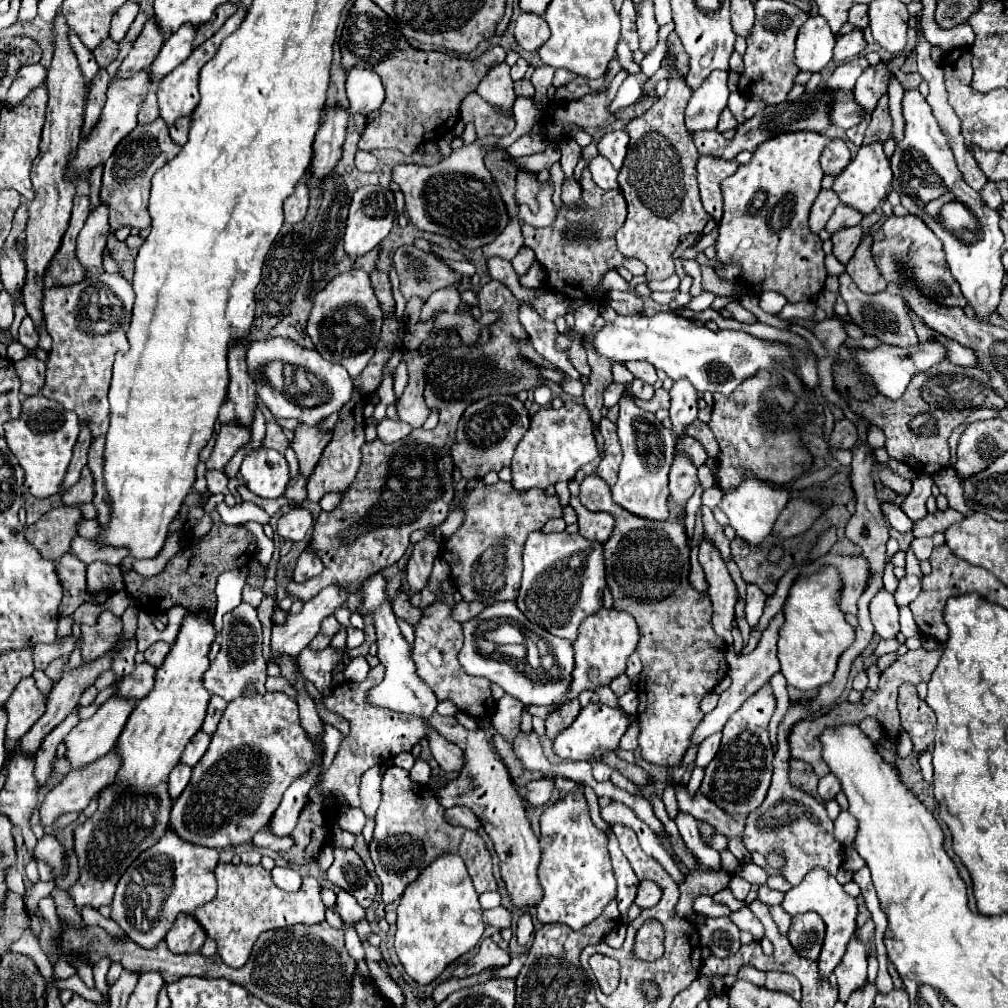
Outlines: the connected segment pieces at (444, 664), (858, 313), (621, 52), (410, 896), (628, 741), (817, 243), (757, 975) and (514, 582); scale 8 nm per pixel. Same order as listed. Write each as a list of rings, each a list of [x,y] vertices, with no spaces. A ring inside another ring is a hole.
[[[435,602],[427,606],[421,622],[415,626],[413,642],[413,660],[417,664],[417,676],[435,692],[437,700],[451,700],[461,712],[473,718],[491,718],[495,714],[497,702],[491,696],[489,680],[479,676],[469,676],[457,660],[459,650],[463,648],[463,626],[453,620],[451,606]]]
[[[847,272],[839,274],[839,294],[841,298],[847,302],[849,308],[849,316],[851,320],[867,334],[867,336],[877,336],[883,344],[891,344],[891,346],[907,346],[907,344],[915,344],[917,332],[915,326],[911,322],[911,316],[907,312],[907,306],[903,302],[903,298],[897,292],[877,292],[877,294],[863,294],[851,280],[851,276],[847,276]]]
[[[621,41],[616,48],[618,61],[628,74],[637,74],[641,72],[640,66],[633,62],[632,52],[628,45]]]
[[[441,854],[411,882],[397,908],[395,950],[405,972],[419,984],[431,984],[453,960],[473,950],[485,932],[479,894],[475,892],[463,858]]]
[[[635,714],[633,718],[635,718],[635,720],[631,722],[625,734],[621,736],[621,742],[619,742],[619,748],[621,748],[621,750],[635,750],[635,748],[638,747],[637,738],[640,732],[640,724],[637,722],[637,714]]]
[[[795,130],[783,132],[769,138],[765,144],[759,144],[753,152],[753,158],[739,166],[733,176],[721,182],[721,192],[725,200],[725,214],[719,224],[719,238],[717,238],[717,258],[723,264],[739,264],[743,274],[739,282],[747,288],[761,284],[763,290],[775,290],[783,296],[789,296],[789,302],[801,300],[815,300],[825,286],[827,270],[823,264],[823,250],[821,240],[807,228],[809,210],[821,190],[823,170],[819,168],[819,156],[823,148],[831,142],[825,134],[811,132],[811,130]]]
[[[743,966],[743,968],[739,970],[737,978],[739,978],[739,980],[747,980],[747,982],[751,982],[751,984],[755,984],[755,986],[765,986],[765,972],[761,972],[761,970],[753,968],[753,966]]]
[[[471,480],[467,492],[461,496],[461,506],[465,510],[465,522],[445,542],[443,550],[443,560],[451,566],[457,590],[467,602],[483,600],[483,604],[495,604],[515,600],[523,572],[523,544],[529,532],[541,530],[547,520],[563,514],[557,494],[549,496],[539,488],[515,490],[511,482],[501,480],[491,486],[483,480]]]

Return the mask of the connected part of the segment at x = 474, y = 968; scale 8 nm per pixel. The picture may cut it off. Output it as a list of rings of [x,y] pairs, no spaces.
[[[485,938],[479,946],[479,952],[469,958],[467,962],[459,964],[455,970],[453,970],[453,976],[455,978],[467,978],[467,976],[473,976],[473,974],[479,974],[487,968],[495,968],[495,966],[507,966],[509,964],[509,954],[505,950],[501,950],[491,938]]]

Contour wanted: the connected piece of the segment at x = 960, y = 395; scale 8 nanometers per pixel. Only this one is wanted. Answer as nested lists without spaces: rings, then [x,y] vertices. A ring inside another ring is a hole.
[[[951,362],[947,364],[937,364],[935,368],[927,370],[927,372],[921,372],[919,376],[915,376],[911,380],[911,384],[907,386],[907,392],[903,394],[903,400],[887,400],[885,396],[875,396],[871,398],[869,402],[857,402],[857,400],[851,400],[851,410],[863,418],[867,418],[869,424],[881,428],[885,432],[885,448],[889,452],[889,456],[893,458],[901,458],[909,464],[919,464],[921,470],[925,474],[935,474],[939,472],[941,468],[949,466],[949,436],[951,432],[963,424],[963,420],[973,412],[973,410],[979,410],[979,408],[991,408],[991,410],[1001,410],[1007,406],[1007,402],[1003,402],[1003,398],[999,398],[995,394],[995,390],[991,388],[991,382],[989,382],[989,374],[983,372],[983,368],[963,368],[963,366],[955,366]]]

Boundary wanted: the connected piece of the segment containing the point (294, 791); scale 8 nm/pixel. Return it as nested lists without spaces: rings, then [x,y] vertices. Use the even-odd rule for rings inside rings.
[[[323,760],[315,762],[305,774],[301,774],[297,780],[293,780],[291,788],[287,788],[287,792],[283,794],[283,800],[271,820],[271,828],[273,828],[275,836],[281,838],[281,836],[291,834],[291,830],[297,824],[297,816],[299,816],[303,804],[307,802],[307,794],[315,786],[321,770],[323,770]]]

